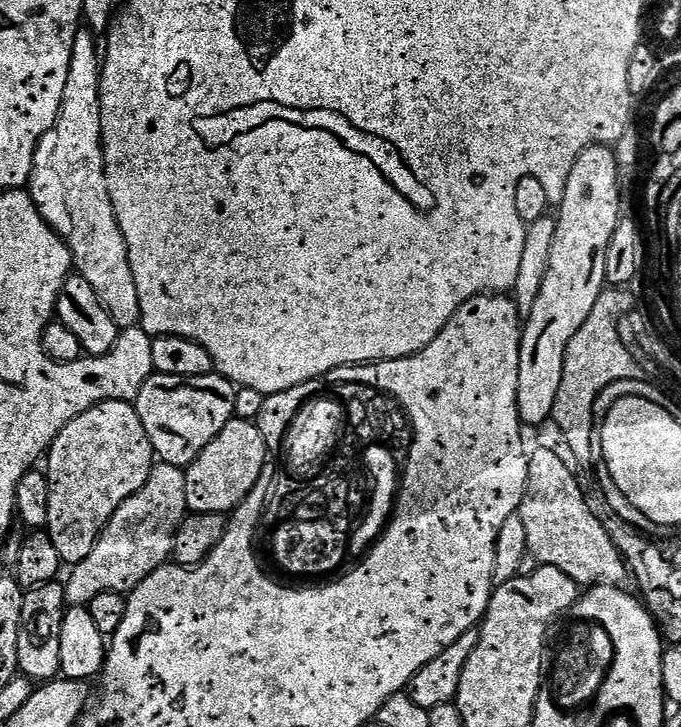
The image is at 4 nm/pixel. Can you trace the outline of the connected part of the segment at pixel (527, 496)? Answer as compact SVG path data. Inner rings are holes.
M536 448L527 457L527 484L524 487L524 497L520 502L518 515L522 530L526 530L528 556L536 559L537 565L549 564L562 570L580 586L623 585L625 583L623 580L628 580L630 576L624 560L611 542L608 528L596 518L588 506L588 500L584 497L585 489L582 487L577 473L570 467L569 461L565 460L548 448Z

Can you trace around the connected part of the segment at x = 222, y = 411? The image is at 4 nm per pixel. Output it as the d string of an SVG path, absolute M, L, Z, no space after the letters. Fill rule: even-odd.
M153 373L141 384L132 408L141 428L159 457L168 465L187 467L235 415L237 388L223 376L212 373L194 378Z

